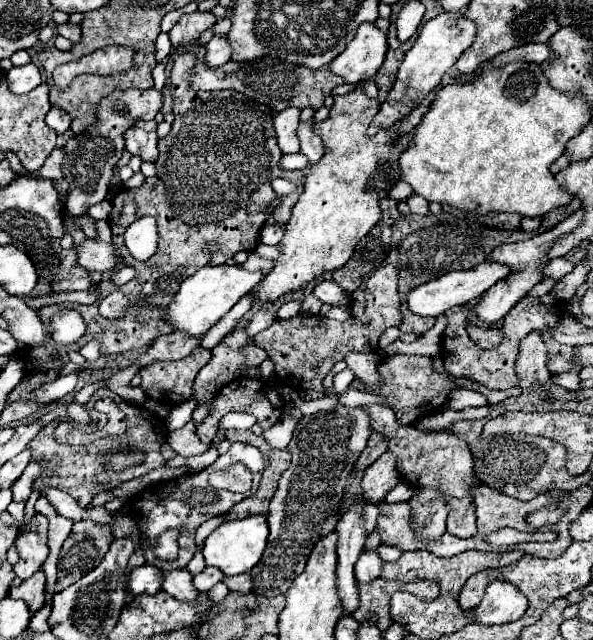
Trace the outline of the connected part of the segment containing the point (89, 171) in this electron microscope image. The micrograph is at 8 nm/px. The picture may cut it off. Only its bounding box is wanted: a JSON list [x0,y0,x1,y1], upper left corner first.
[63,89,163,215]

